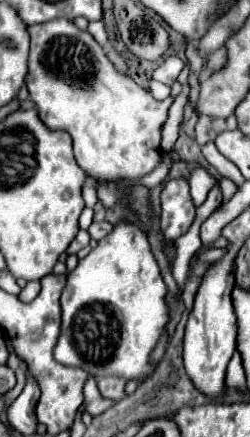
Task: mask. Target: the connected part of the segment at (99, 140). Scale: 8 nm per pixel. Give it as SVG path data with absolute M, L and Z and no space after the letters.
M56 18L52 22L36 24L28 28L30 34L30 60L28 60L28 92L34 100L42 122L52 130L64 130L74 140L74 156L80 168L90 178L102 180L136 180L152 172L162 162L160 140L162 126L168 120L168 108L174 98L156 100L150 92L138 86L130 76L120 74L106 58L102 46L84 30L78 30L74 22Z

